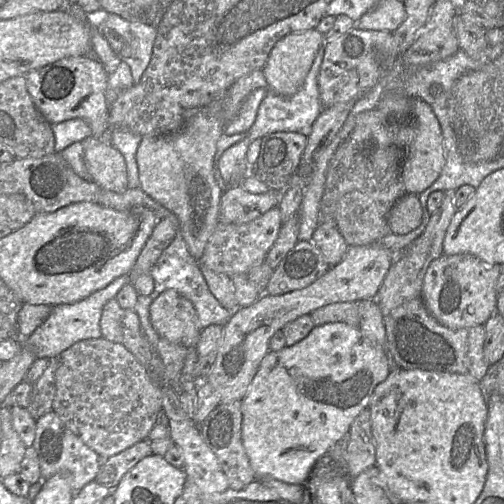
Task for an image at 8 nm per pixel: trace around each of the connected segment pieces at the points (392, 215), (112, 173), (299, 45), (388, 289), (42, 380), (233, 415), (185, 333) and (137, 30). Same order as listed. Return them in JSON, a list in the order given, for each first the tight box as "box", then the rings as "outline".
[{"box":[388,193,422,235],"outline":[[[408,193],[398,199],[388,215],[389,230],[393,234],[405,235],[416,229],[422,220],[419,194]]]},{"box":[84,136,129,192],"outline":[[[91,136],[85,141],[84,162],[91,181],[102,190],[125,192],[129,187],[122,154],[111,143],[101,138]]]},{"box":[263,29,325,97],"outline":[[[316,29],[291,33],[280,39],[273,47],[263,68],[267,88],[284,97],[296,94],[303,86],[315,57],[325,41],[325,35]]]},{"box":[376,190,456,317],"outline":[[[455,190],[444,191],[439,208],[430,215],[424,232],[415,239],[401,254],[397,254],[376,297],[383,317],[406,301],[421,297],[425,273],[430,263],[443,255],[443,240],[452,217],[456,212]]]},{"box":[26,357,58,421],"outline":[[[58,357],[50,358],[45,371],[33,384],[32,399],[26,409],[35,421],[52,410],[57,367]]]},{"box":[200,401,256,490],"outline":[[[241,401],[220,402],[200,424],[201,435],[207,446],[216,455],[218,462],[227,477],[229,488],[241,490],[256,480],[250,460],[242,442]]]},{"box":[150,289,202,349],"outline":[[[174,289],[161,292],[150,305],[150,320],[158,335],[187,349],[195,347],[202,328],[191,301]]]},{"box":[87,11,157,84],"outline":[[[100,11],[94,15],[87,15],[87,21],[107,39],[109,45],[121,61],[129,65],[134,84],[140,82],[152,58],[157,27],[138,22],[130,22],[116,14]]]}]

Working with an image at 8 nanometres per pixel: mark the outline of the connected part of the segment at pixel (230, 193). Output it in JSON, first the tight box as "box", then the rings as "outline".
{"box":[219,185,283,224],"outline":[[[241,185],[227,187],[219,210],[219,223],[244,224],[253,221],[277,207],[283,191],[269,189],[266,193],[252,194]]]}

